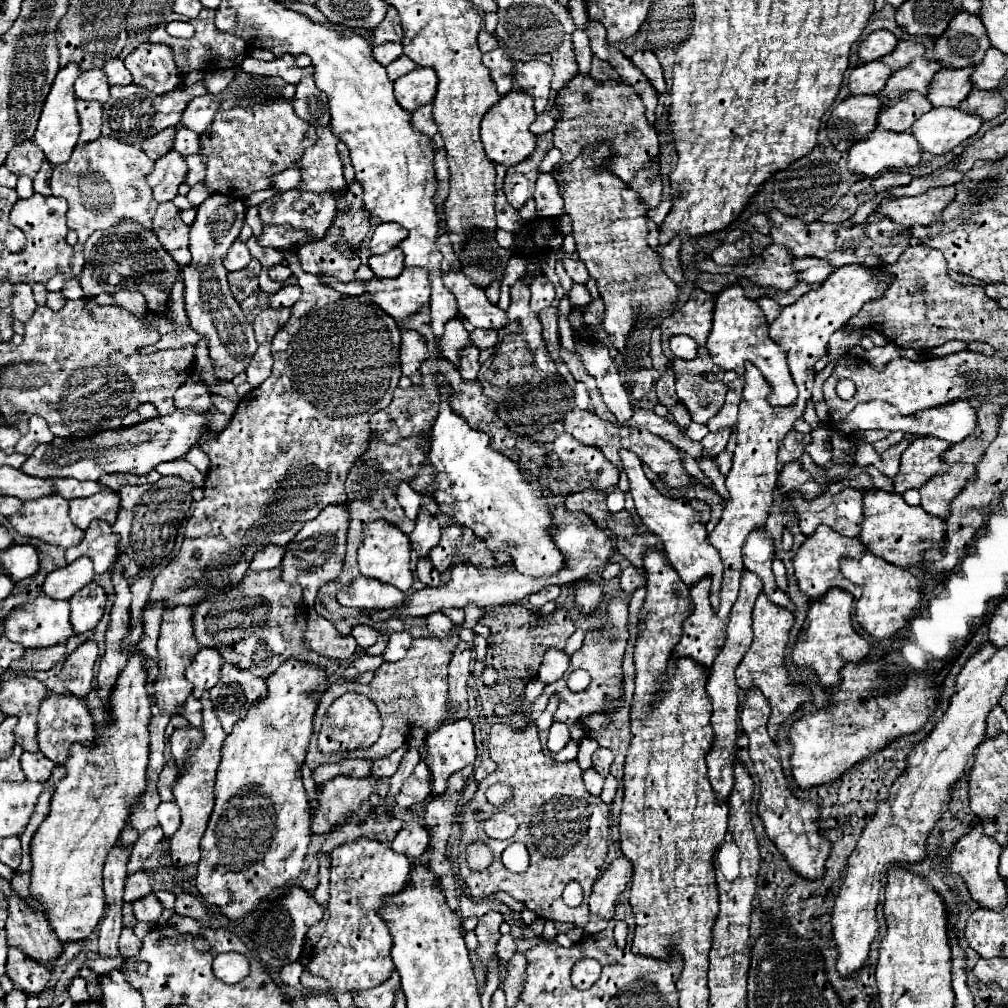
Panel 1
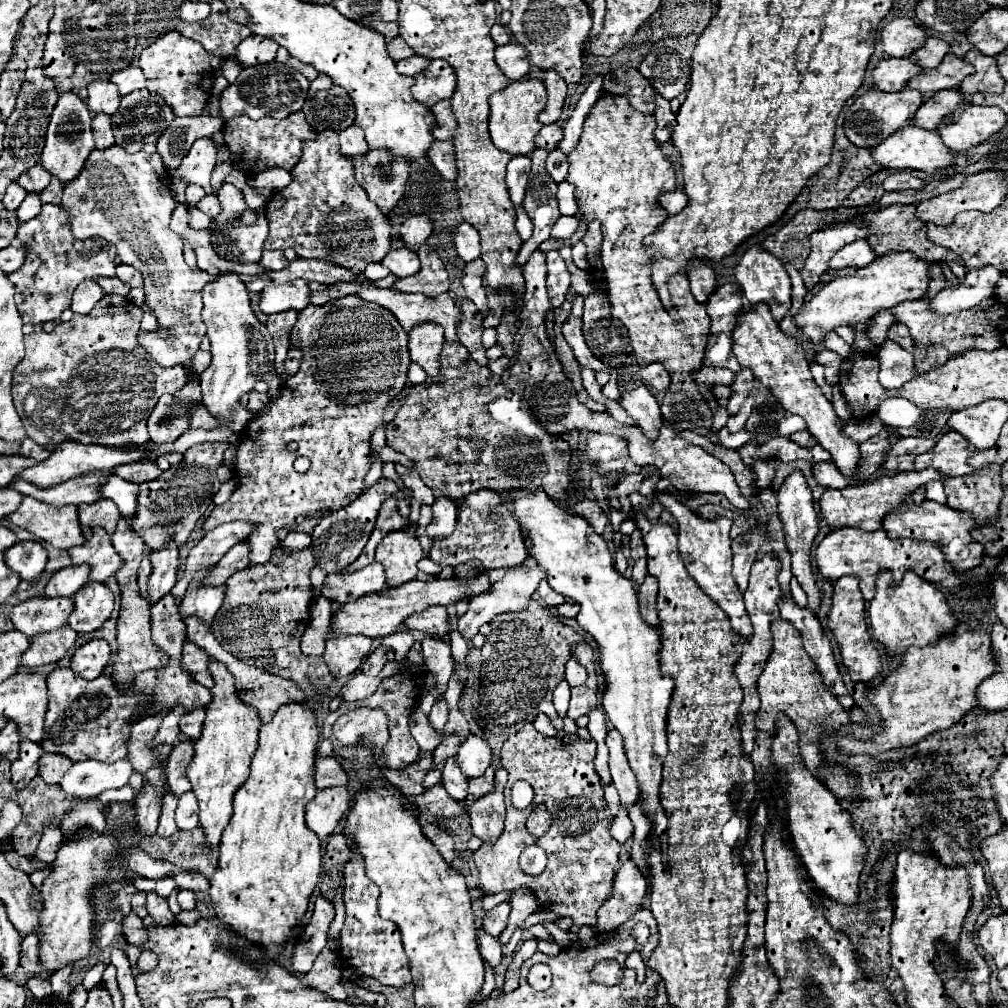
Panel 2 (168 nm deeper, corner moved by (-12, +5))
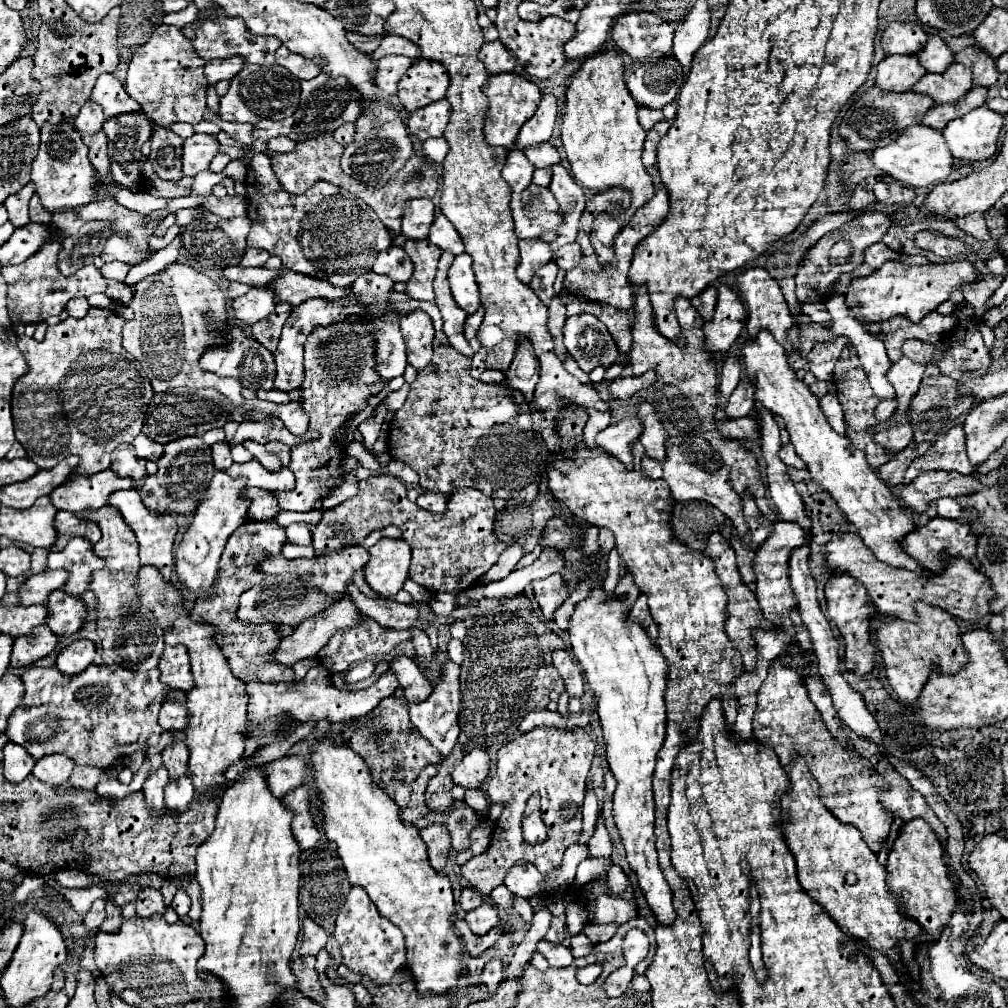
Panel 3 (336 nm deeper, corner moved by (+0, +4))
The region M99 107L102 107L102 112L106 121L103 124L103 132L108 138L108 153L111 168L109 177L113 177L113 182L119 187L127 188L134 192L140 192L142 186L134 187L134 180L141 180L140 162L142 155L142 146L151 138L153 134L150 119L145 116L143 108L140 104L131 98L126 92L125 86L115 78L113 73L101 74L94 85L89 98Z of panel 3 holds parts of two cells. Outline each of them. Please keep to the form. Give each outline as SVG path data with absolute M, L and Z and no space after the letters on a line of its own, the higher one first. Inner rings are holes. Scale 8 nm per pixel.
M113 73L99 76L89 99L102 107L107 119L127 113L144 113L140 104L127 94L125 86Z
M127 113L115 118L106 119L103 124L103 132L108 138L108 153L111 168L109 171L109 177L113 177L113 182L119 185L119 187L127 188L134 192L140 192L142 186L134 187L134 180L141 180L140 162L142 155L142 146L151 138L153 134L152 125L150 119L145 116L145 113Z

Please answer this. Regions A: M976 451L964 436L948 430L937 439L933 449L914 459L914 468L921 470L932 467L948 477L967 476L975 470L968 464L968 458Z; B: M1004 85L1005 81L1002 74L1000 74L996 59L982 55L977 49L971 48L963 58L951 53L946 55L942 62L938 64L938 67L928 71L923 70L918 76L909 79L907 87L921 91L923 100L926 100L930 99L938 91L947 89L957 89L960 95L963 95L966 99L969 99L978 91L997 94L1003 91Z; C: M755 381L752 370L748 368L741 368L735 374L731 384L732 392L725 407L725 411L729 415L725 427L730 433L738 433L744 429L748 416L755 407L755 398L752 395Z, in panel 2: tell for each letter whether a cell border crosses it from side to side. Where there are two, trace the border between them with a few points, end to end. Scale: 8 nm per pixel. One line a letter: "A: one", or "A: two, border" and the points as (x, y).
A: one
B: two, border (962, 59), (973, 67), (973, 71), (957, 88)
C: two, border (751, 394), (736, 413), (729, 415)

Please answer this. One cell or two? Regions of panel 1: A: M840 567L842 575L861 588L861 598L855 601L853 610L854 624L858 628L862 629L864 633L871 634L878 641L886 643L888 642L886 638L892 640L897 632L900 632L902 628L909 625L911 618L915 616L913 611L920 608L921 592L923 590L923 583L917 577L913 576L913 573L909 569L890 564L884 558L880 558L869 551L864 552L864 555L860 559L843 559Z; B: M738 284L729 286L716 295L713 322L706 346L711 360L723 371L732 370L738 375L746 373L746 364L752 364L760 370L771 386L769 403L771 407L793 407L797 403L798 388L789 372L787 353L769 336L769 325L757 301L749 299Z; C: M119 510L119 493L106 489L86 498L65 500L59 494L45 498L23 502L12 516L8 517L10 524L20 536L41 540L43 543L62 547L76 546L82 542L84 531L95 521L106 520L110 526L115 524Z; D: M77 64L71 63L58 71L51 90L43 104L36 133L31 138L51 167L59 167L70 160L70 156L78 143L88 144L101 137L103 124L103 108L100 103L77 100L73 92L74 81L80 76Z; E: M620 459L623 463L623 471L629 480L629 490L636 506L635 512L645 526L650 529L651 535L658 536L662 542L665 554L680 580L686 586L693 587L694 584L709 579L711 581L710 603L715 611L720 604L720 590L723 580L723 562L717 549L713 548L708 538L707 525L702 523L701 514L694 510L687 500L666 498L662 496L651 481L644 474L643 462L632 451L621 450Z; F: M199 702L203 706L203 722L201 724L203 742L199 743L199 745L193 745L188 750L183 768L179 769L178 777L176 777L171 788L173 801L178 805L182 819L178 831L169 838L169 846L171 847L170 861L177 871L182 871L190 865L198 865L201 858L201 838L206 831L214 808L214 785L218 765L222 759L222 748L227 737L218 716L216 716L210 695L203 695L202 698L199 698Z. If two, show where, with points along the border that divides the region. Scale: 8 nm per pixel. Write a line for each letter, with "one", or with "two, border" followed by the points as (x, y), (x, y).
A: one
B: one
C: two, border (69, 501), (69, 517), (72, 523), (83, 531)
D: two, border (77, 100), (75, 107), (80, 125), (79, 142)
E: one
F: one

